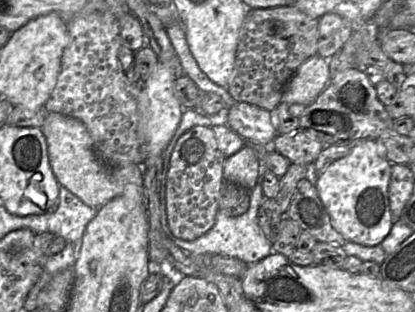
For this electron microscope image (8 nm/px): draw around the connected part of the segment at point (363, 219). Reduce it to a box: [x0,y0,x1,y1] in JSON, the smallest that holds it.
[315,140,394,246]

